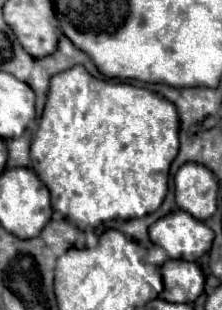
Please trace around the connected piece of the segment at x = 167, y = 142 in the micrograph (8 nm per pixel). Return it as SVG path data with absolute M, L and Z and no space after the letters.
M74 65L68 71L62 71L58 75L52 77L50 81L50 91L48 91L48 101L44 107L44 113L40 117L40 125L38 131L32 139L32 147L30 147L30 157L32 157L32 169L38 173L40 181L50 189L50 199L52 199L52 207L56 211L60 211L68 221L74 221L74 225L78 225L80 229L86 227L98 227L102 221L108 219L136 219L136 217L144 217L148 213L154 213L168 191L168 173L170 173L170 163L174 161L174 157L178 155L178 113L174 103L170 103L168 99L164 99L158 93L152 93L144 87L136 87L136 85L128 85L128 83L114 83L114 81L102 81L92 77L82 65Z

